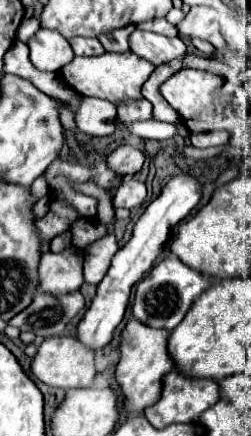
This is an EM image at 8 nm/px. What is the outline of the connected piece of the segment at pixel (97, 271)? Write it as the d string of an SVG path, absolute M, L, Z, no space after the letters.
M106 235L106 237L94 241L92 245L86 247L86 257L84 257L84 279L86 279L86 283L98 285L104 279L116 251L118 251L118 245L116 245L114 235Z

